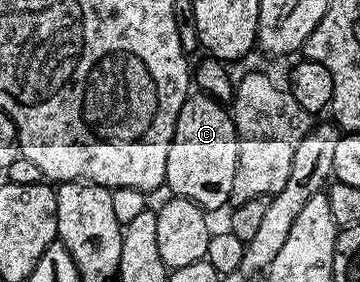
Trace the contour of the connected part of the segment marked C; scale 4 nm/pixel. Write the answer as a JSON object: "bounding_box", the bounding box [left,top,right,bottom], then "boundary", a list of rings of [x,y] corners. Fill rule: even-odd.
{"bounding_box":[165,93,238,212],"boundary":[[[189,93],[188,99],[182,104],[182,112],[178,112],[178,120],[174,128],[174,136],[170,151],[166,158],[165,185],[175,197],[188,199],[206,212],[213,212],[222,206],[229,205],[229,196],[234,186],[234,173],[238,160],[238,144],[236,125],[232,122],[229,107],[223,102],[215,102],[208,94]]]}

